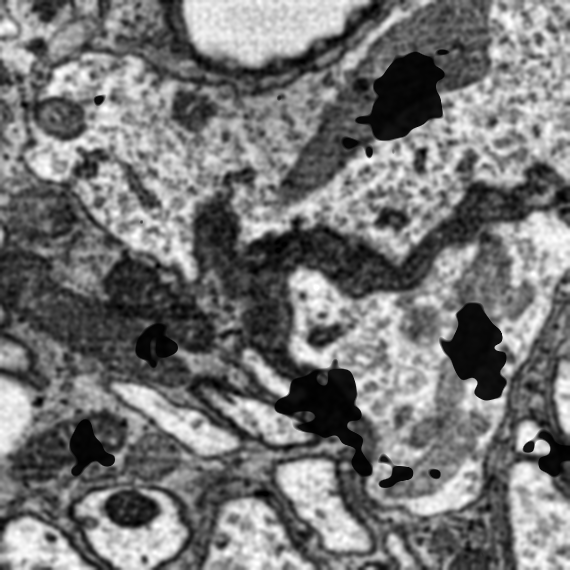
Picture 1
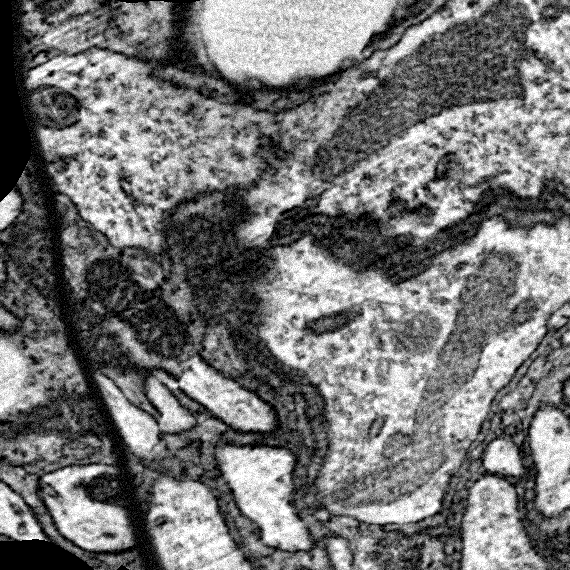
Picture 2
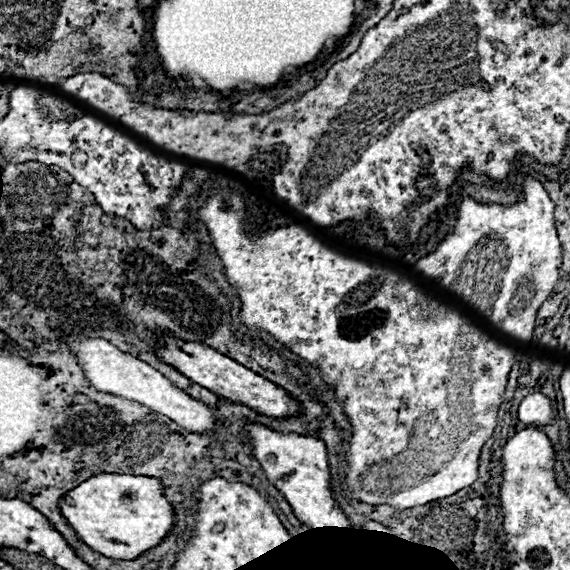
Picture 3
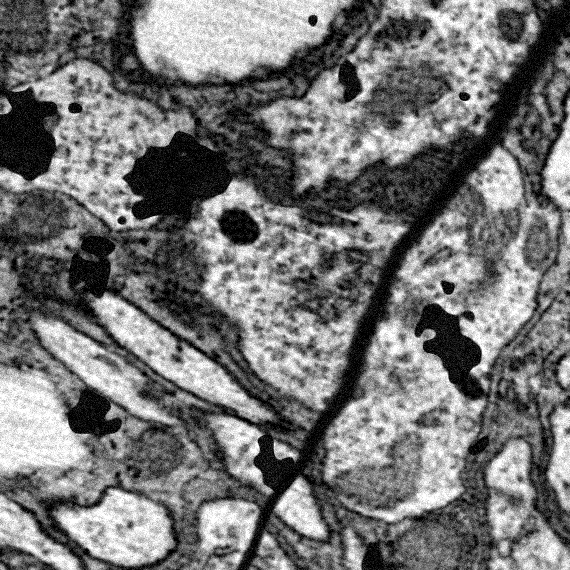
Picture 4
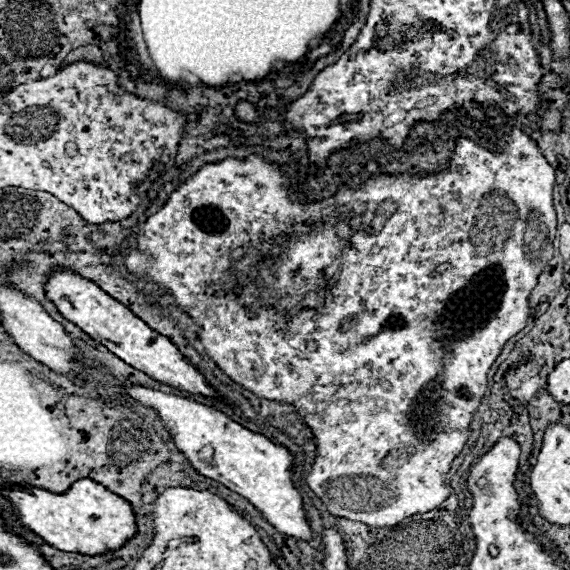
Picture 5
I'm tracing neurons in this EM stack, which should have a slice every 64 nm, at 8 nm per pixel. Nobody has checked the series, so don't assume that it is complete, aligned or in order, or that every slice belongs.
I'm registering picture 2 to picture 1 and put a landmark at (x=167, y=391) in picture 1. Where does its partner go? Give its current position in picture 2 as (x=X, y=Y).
(x=127, y=391)

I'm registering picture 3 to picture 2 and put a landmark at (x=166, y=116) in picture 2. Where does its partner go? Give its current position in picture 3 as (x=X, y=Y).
(x=156, y=131)

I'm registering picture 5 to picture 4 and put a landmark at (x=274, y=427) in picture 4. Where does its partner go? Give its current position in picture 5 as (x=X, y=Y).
(x=243, y=416)

